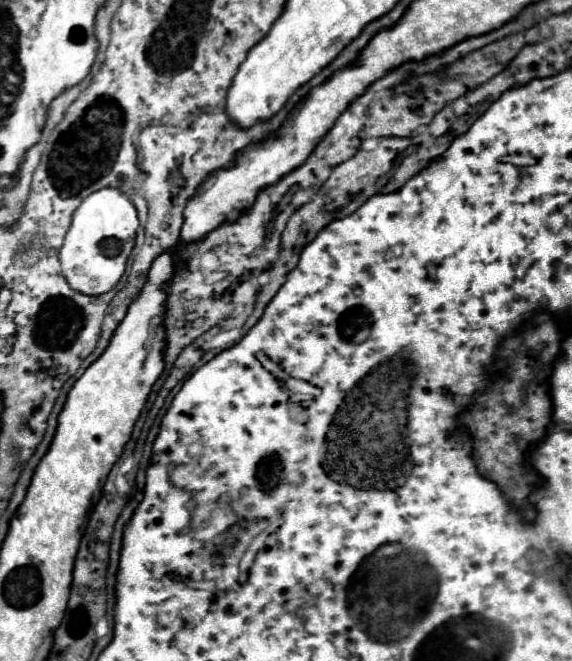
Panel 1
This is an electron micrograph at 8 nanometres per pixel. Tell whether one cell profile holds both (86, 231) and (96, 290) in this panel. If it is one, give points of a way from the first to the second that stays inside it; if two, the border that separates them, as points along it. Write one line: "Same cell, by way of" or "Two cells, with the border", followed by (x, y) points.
Same cell, by way of (94, 265), (101, 287)

